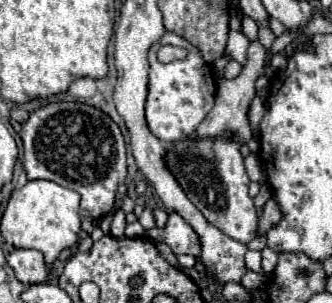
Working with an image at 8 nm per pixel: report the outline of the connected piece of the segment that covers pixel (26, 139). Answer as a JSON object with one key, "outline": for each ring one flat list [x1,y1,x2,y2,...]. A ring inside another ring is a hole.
{"outline":[[58,102,38,108,22,126,24,170,28,180,52,180,82,196,80,214,100,220,114,208,114,194,126,180,126,144,118,124,94,106]]}

